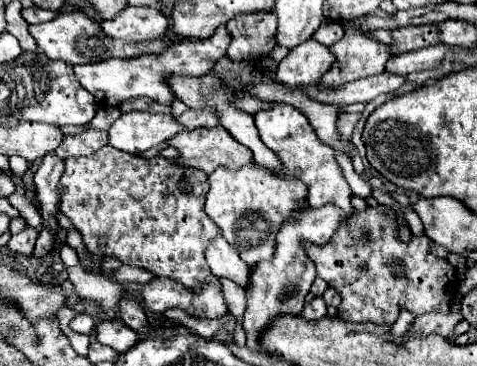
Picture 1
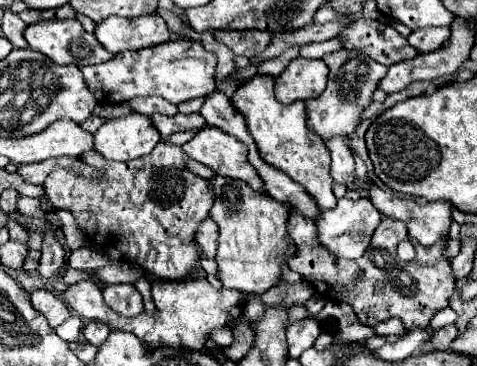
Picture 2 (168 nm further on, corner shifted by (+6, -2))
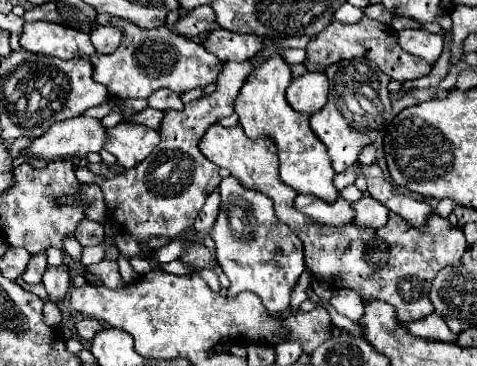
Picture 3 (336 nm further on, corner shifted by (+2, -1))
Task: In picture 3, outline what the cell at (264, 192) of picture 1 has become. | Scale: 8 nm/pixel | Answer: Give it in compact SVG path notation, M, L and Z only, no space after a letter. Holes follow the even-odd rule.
M228 176L220 182L220 214L210 232L216 244L216 260L230 280L228 296L250 290L260 296L268 312L282 312L290 306L290 290L304 268L304 246L290 228L274 214L272 200L262 192L244 188ZM280 236L284 242L268 242Z

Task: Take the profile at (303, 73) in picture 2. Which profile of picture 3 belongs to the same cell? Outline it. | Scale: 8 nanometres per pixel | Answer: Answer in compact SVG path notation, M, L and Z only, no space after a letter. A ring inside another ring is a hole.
M304 72L298 78L292 78L288 90L286 90L286 100L290 106L298 112L314 114L318 112L328 98L328 78L326 74L320 72Z

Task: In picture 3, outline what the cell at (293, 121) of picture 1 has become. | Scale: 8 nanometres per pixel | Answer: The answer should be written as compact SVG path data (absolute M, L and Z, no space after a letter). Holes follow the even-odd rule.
M274 56L268 62L256 66L252 76L248 76L248 80L244 82L234 104L238 122L248 138L268 136L276 144L280 160L280 178L284 184L292 186L300 194L314 194L324 202L336 202L338 190L332 182L336 172L332 170L326 146L312 132L308 122L310 116L292 110L292 106L286 100L286 88L290 80L292 80L290 68L280 56Z

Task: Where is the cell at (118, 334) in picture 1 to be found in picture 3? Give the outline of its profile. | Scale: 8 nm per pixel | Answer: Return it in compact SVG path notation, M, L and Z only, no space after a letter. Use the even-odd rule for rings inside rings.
M84 318L84 320L76 322L76 332L78 332L80 338L86 340L86 342L92 340L102 328L104 328L102 322L98 322L98 320L94 320L94 318Z

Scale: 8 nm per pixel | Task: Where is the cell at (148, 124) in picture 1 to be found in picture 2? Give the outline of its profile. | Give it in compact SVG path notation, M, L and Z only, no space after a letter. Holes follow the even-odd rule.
M140 113L108 119L94 133L94 149L108 161L132 161L148 155L160 141L150 119Z

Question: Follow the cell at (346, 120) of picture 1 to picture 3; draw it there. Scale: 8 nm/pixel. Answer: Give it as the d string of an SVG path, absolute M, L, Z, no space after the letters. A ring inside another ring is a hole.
M446 32L446 46L444 46L444 52L442 56L436 60L432 72L424 78L416 78L414 82L406 82L402 84L400 92L406 92L406 90L412 90L412 88L428 88L428 86L436 86L450 70L450 32Z

